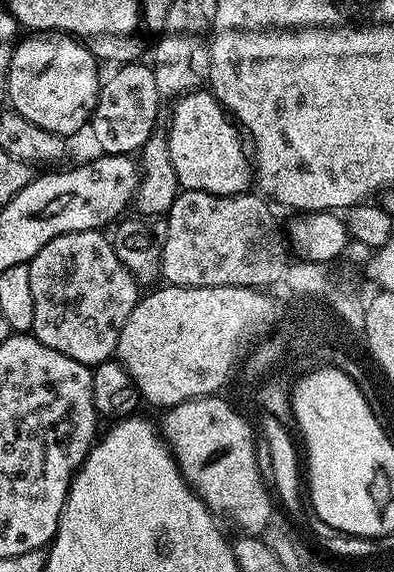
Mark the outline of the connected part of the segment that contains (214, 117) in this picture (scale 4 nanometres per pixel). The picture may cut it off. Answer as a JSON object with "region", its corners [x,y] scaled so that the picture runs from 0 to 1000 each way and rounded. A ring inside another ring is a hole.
{"region":[[[497,156],[452,168],[431,187],[434,217],[419,224],[419,234],[429,281],[439,281],[457,329],[569,343],[619,339],[642,320],[642,285],[629,266],[617,266],[609,224],[566,182],[533,157]]]}

